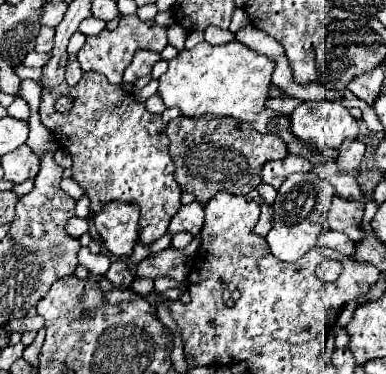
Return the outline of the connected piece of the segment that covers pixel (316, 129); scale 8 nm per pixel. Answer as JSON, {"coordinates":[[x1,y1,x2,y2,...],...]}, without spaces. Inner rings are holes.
{"coordinates":[[303,101,289,119,293,135,317,149,339,149,345,139,359,135,357,119,333,101]]}

